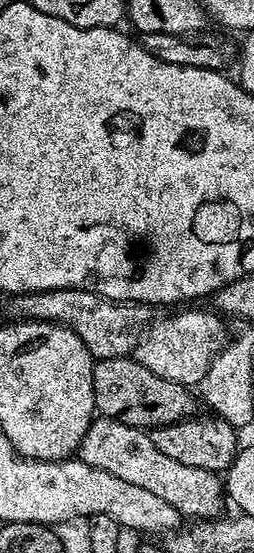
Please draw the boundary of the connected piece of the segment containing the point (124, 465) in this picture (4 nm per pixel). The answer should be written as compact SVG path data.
M95 418L76 455L90 467L104 469L104 473L112 473L112 477L120 477L120 481L128 481L131 485L140 485L140 489L148 489L148 493L156 493L156 497L168 501L179 516L191 515L191 520L201 521L217 519L223 514L223 480L208 469L196 469L192 465L172 461L168 453L160 453L160 449L152 445L149 434L141 427L124 425L115 419Z

